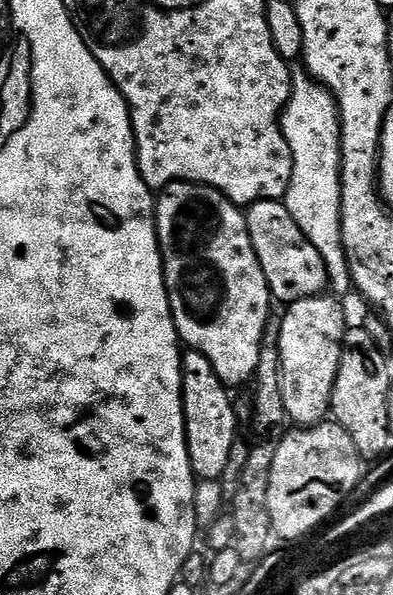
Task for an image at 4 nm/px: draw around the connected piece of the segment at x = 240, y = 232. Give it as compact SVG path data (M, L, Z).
M176 181L173 185L167 185L159 194L156 206L156 235L160 239L160 251L164 258L164 282L168 288L168 302L172 308L172 318L176 324L176 333L179 335L181 342L191 352L206 355L210 359L210 367L218 375L218 379L225 387L232 385L244 385L253 380L256 375L256 368L260 362L260 348L262 339L266 331L269 313L274 309L274 298L272 292L268 289L266 275L262 275L262 267L258 263L258 255L254 255L254 247L250 239L248 230L248 219L245 210L239 205L235 205L226 195L222 195L216 189L211 189L208 185L196 185L193 181Z

